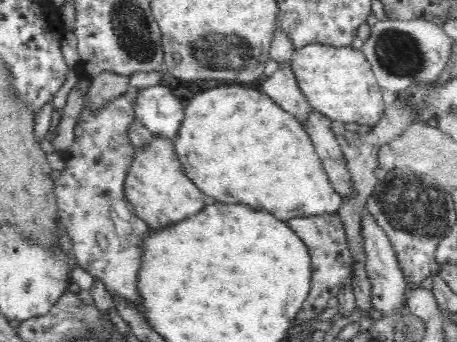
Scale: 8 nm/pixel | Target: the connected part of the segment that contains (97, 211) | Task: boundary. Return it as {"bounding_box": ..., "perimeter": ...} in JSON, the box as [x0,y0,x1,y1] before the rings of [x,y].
{"bounding_box":[55,90,149,311],"perimeter":[[[136,90],[111,100],[99,112],[88,114],[81,110],[74,130],[75,140],[67,149],[69,156],[65,170],[55,181],[58,202],[58,220],[65,225],[67,235],[73,239],[73,253],[79,267],[95,280],[101,280],[111,296],[121,293],[135,301],[140,311],[140,296],[136,292],[136,274],[140,264],[140,242],[149,230],[145,222],[131,211],[131,218],[123,218],[113,210],[115,202],[124,198],[124,181],[134,146],[130,143],[127,127],[135,119],[132,100]]]}

